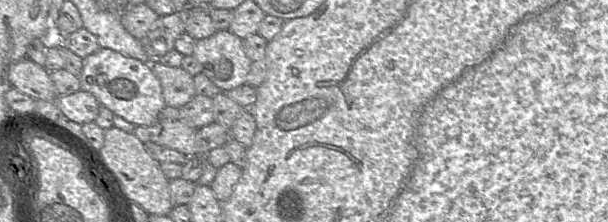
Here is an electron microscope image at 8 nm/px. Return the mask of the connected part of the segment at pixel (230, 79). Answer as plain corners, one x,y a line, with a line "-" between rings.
229,30
197,40
193,56
202,65
202,73
221,92
243,86
251,70
252,61
244,51
243,39

